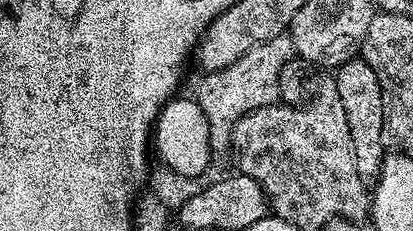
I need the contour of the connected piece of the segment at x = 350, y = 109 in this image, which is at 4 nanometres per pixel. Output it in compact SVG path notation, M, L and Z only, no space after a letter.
M361 58L347 59L339 65L334 77L337 94L341 94L341 106L345 109L345 122L349 122L349 142L353 146L353 162L357 166L357 174L363 181L373 182L379 177L385 155L381 86L371 67Z

